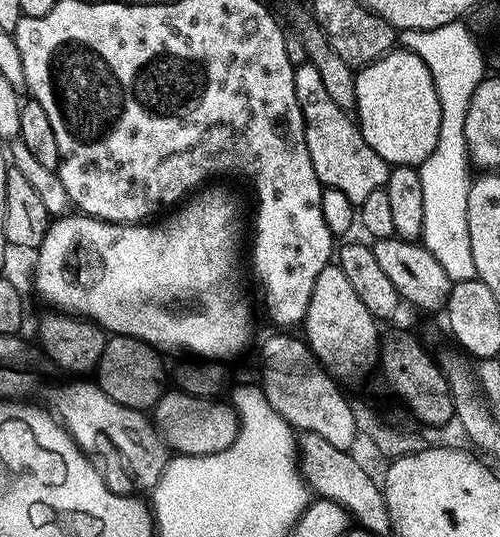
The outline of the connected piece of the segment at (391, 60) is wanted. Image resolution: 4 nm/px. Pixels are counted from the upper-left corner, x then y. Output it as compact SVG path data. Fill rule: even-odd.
M396 48L389 57L363 70L354 116L366 143L385 165L396 171L423 169L444 138L444 104L434 67L418 51Z

